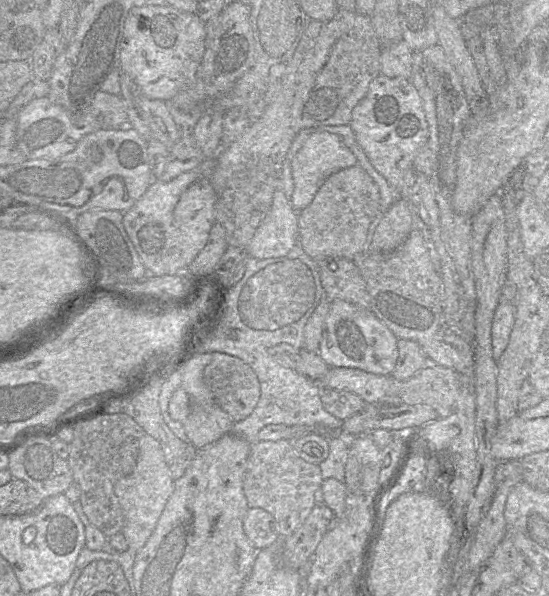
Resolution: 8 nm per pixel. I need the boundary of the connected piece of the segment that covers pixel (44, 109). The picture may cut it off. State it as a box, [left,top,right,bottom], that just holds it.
[16,96,103,159]

